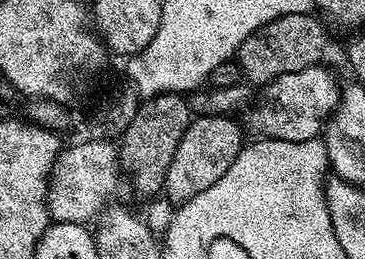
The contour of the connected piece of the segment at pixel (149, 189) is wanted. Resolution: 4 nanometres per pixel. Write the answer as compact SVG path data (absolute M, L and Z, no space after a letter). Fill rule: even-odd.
M180 93L146 97L138 104L137 114L120 134L119 156L127 170L127 181L139 196L153 197L164 190L167 167L171 167L171 159L175 159L175 147L179 147L179 139L183 139L190 120L189 102Z

